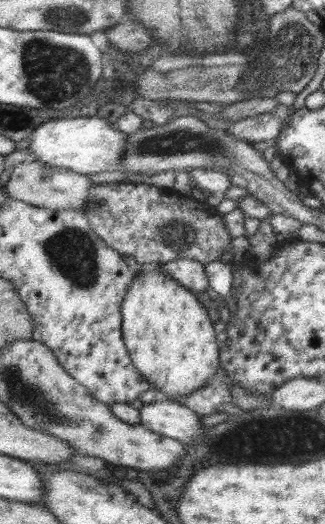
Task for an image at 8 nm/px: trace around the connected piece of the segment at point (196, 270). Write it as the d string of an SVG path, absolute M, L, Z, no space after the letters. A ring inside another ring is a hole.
M182 258L160 265L167 274L171 274L182 286L188 287L195 293L204 292L204 290L211 288L206 274L206 265L202 262L190 258Z

